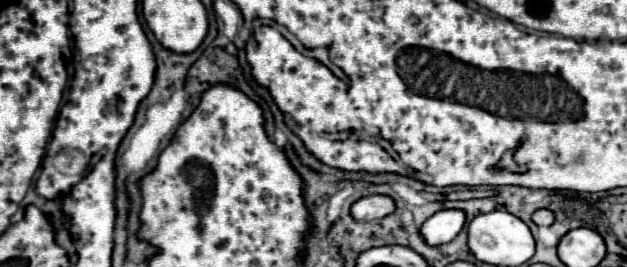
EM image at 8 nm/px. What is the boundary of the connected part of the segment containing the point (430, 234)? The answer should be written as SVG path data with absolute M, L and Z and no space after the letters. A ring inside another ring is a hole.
M443 209L437 211L435 215L431 215L419 229L419 235L423 237L423 241L429 247L439 247L445 245L449 241L453 241L453 237L457 237L457 233L461 231L465 223L465 213L459 209Z

